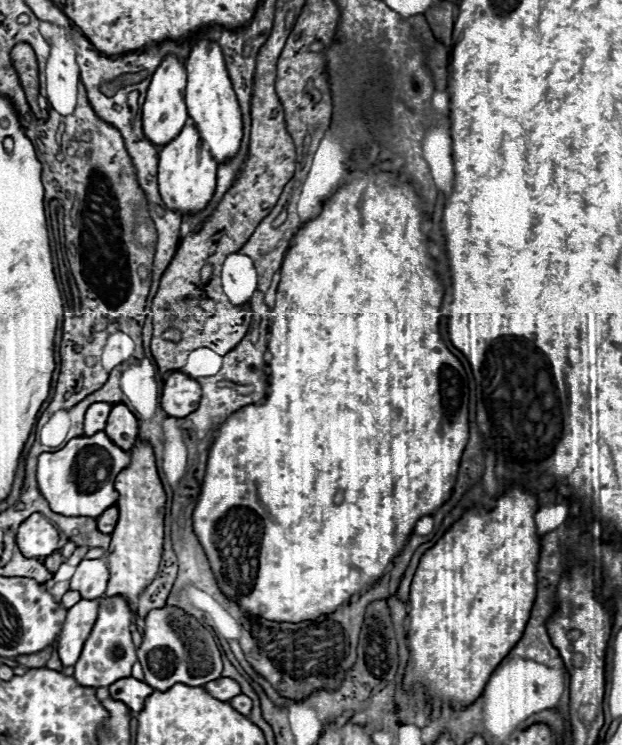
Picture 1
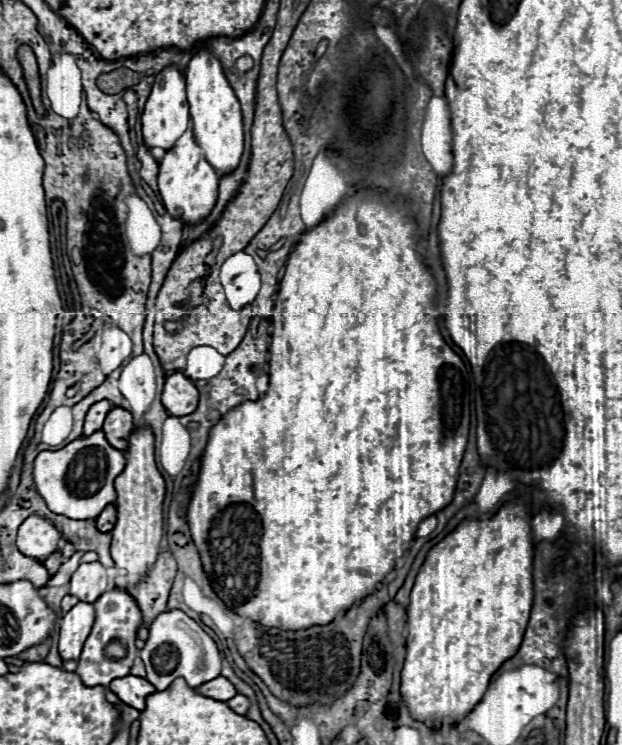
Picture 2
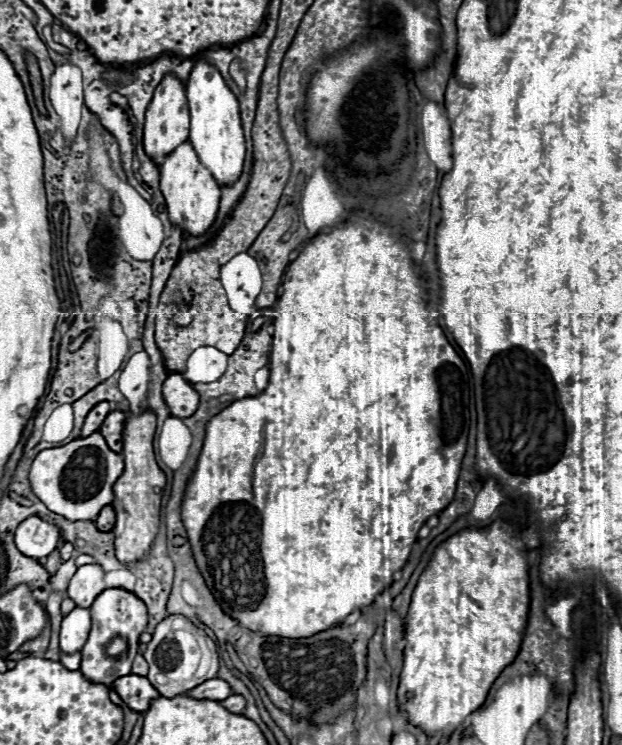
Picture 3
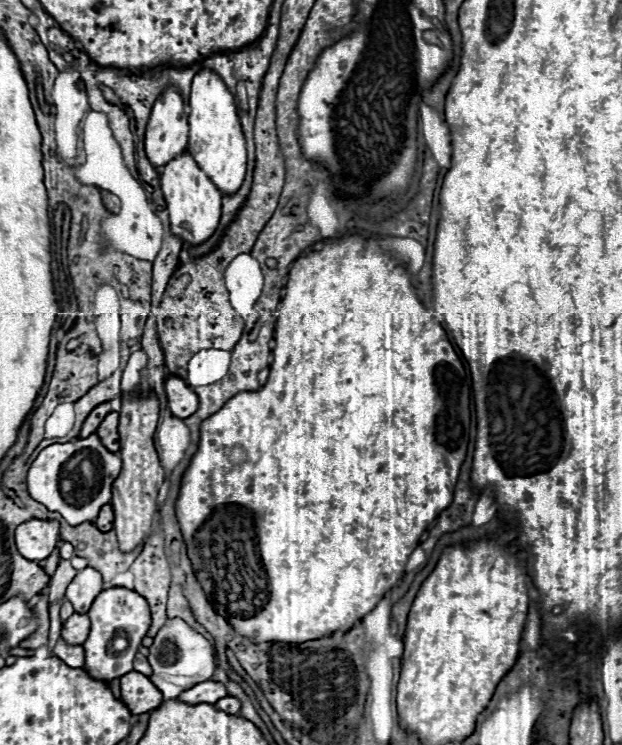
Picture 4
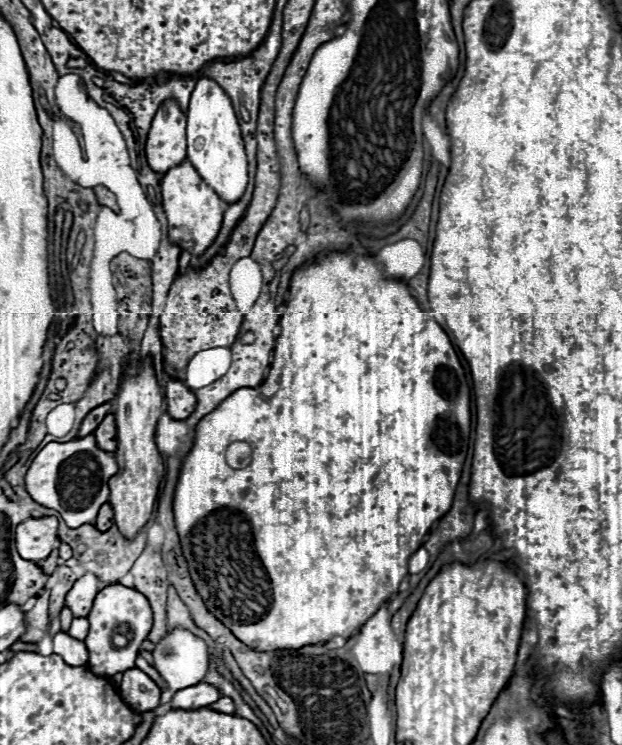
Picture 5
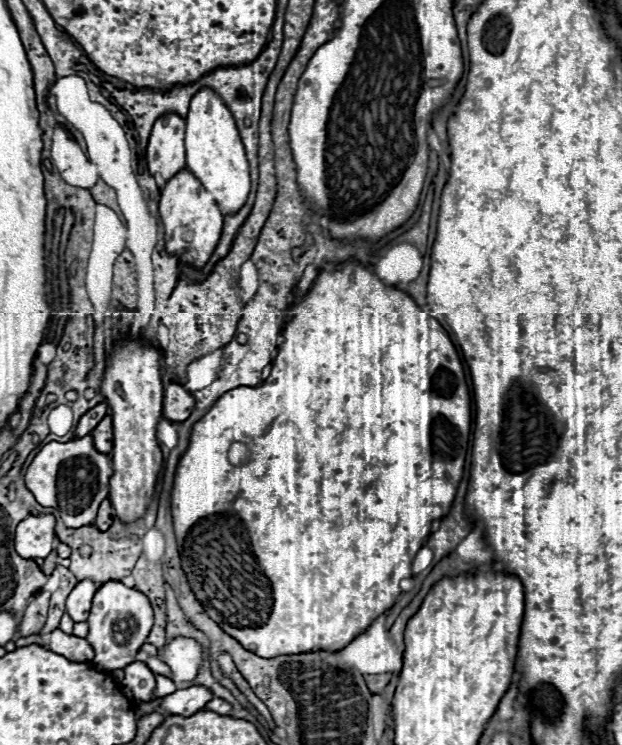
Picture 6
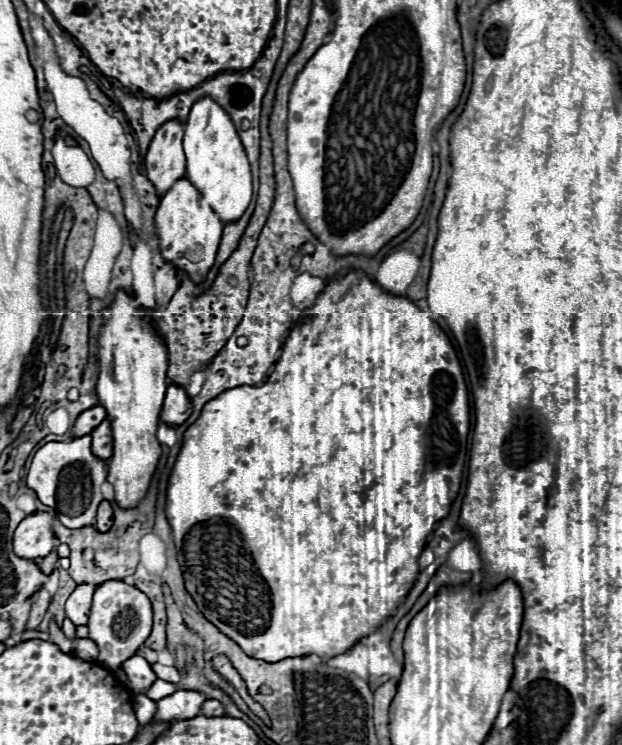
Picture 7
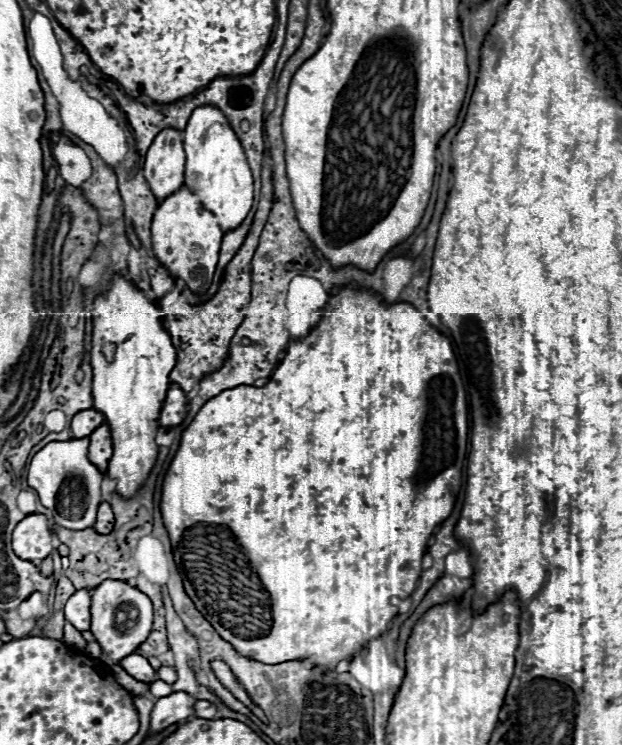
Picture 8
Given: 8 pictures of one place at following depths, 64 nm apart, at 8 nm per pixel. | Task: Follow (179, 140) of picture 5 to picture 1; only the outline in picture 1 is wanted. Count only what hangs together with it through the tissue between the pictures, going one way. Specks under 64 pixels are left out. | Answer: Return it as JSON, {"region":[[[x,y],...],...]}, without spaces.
{"region":[[[168,54],[156,68],[152,82],[148,86],[148,92],[146,92],[146,102],[142,106],[144,134],[152,144],[156,144],[156,146],[168,144],[182,130],[182,124],[186,124],[188,112],[186,112],[186,104],[184,104],[184,88],[186,88],[184,64],[174,54]]]}

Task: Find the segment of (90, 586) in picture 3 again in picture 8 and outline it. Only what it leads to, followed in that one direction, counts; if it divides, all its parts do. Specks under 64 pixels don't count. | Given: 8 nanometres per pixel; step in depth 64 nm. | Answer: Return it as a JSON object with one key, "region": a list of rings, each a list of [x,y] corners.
{"region":[[[80,588],[76,590],[66,602],[66,620],[74,624],[80,632],[90,628],[90,590]]]}

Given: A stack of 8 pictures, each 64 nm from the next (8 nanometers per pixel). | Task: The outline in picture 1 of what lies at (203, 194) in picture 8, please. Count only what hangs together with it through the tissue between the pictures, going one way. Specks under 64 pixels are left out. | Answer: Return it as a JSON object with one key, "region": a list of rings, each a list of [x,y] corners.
{"region":[[[200,38],[190,50],[190,56],[186,60],[186,72],[188,72],[188,84],[186,84],[188,116],[194,120],[194,126],[198,128],[204,144],[210,148],[214,160],[226,162],[240,148],[242,114],[232,82],[228,78],[222,48],[208,38]]]}

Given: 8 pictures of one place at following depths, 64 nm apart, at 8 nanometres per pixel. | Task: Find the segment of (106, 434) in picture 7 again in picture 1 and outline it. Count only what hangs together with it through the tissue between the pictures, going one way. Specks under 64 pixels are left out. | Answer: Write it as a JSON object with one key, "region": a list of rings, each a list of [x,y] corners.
{"region":[[[114,404],[104,432],[118,448],[130,452],[138,440],[138,418],[124,404]]]}

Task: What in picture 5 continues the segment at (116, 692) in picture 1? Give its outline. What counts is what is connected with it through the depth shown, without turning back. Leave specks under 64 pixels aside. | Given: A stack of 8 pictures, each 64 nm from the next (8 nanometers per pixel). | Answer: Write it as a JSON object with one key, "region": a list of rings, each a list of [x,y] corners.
{"region":[[[138,668],[124,672],[120,696],[136,712],[148,712],[160,706],[160,688],[148,674]]]}

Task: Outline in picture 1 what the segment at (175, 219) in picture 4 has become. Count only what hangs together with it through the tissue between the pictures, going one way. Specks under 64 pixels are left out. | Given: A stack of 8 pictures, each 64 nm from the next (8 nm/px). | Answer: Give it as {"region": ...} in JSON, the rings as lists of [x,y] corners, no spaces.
{"region":[[[186,122],[184,128],[180,130],[180,134],[174,140],[170,140],[166,146],[162,146],[158,158],[160,158],[158,186],[160,186],[160,194],[162,194],[162,200],[166,202],[166,206],[180,210],[182,214],[204,210],[216,188],[218,162],[210,156],[208,148],[202,144],[196,126]]]}

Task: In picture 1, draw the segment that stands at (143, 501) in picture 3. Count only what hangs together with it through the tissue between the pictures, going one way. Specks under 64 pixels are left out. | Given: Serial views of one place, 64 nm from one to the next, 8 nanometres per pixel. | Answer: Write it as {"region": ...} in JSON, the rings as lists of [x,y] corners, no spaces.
{"region":[[[138,440],[134,448],[130,450],[132,464],[130,468],[122,470],[116,476],[116,490],[120,494],[118,498],[118,510],[120,518],[112,532],[112,542],[108,548],[108,568],[110,568],[110,580],[104,598],[110,596],[124,596],[128,606],[136,610],[138,594],[142,594],[152,580],[158,574],[158,566],[162,560],[162,544],[164,544],[164,504],[166,494],[162,488],[162,482],[156,472],[156,462],[152,448]]]}

